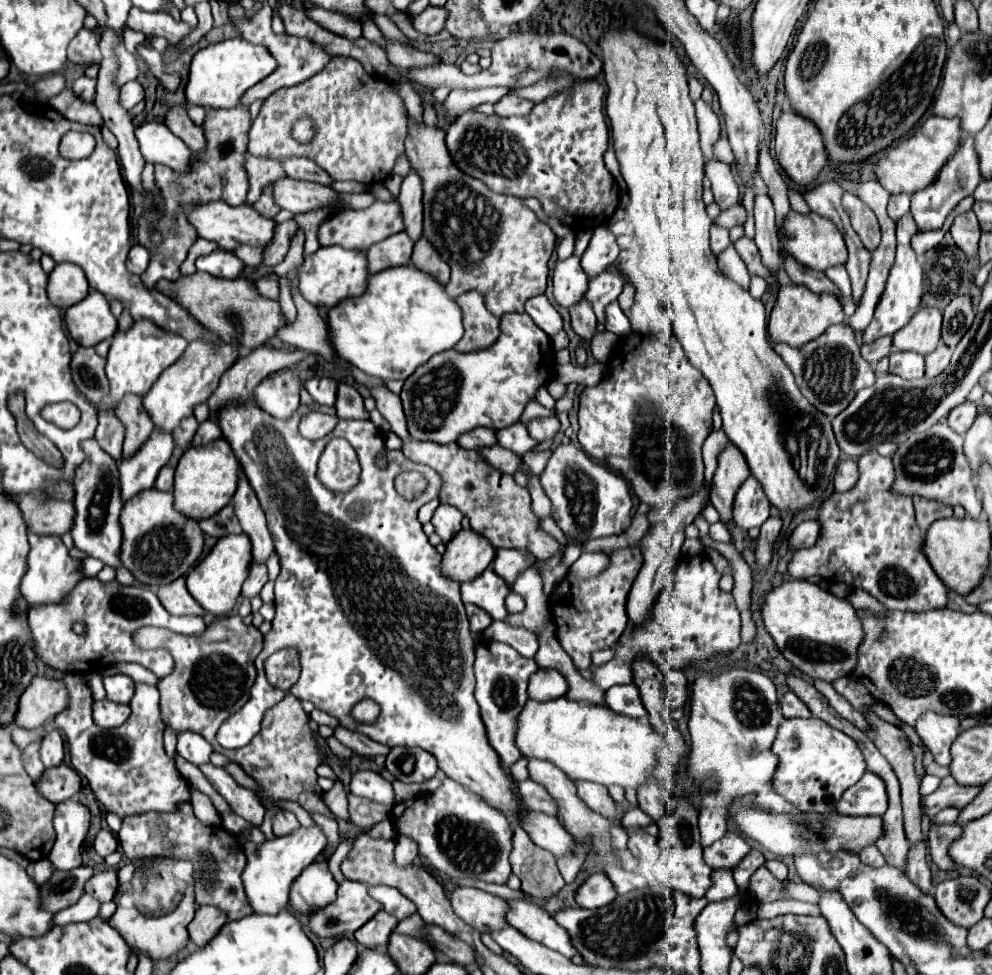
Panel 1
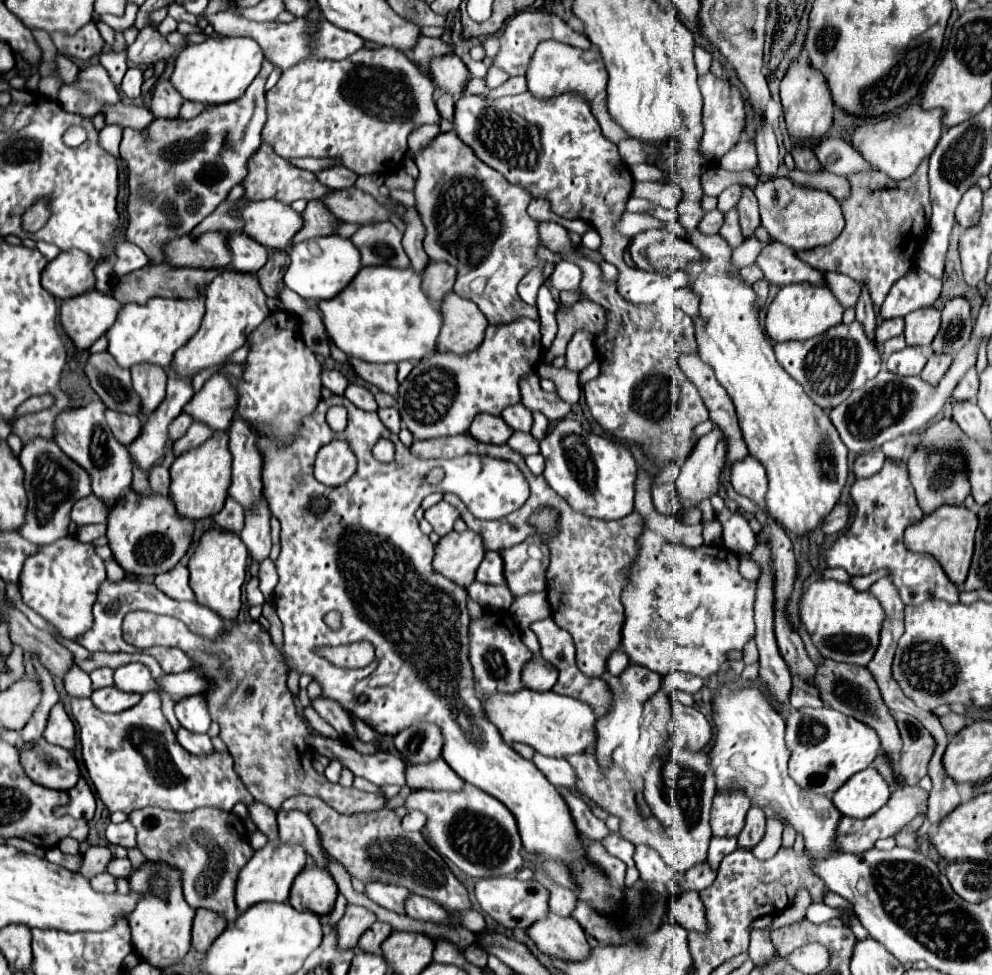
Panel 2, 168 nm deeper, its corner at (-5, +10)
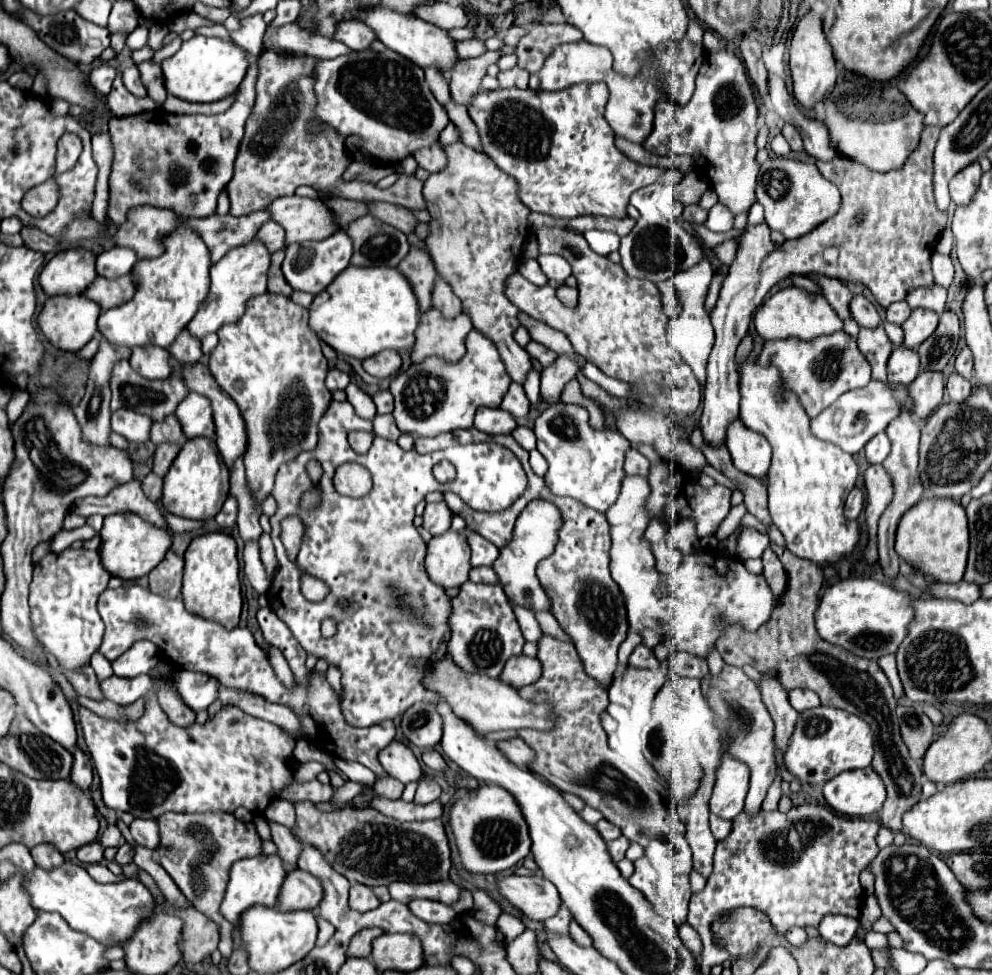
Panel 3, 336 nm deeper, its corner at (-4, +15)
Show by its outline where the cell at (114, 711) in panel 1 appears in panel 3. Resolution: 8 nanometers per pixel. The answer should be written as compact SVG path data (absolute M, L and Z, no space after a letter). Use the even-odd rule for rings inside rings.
M112 675L110 679L100 683L104 699L116 705L132 705L136 699L144 697L152 689L150 675L138 675L134 679L122 679Z

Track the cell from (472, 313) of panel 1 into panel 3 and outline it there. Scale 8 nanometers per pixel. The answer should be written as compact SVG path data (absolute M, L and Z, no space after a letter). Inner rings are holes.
M428 309L420 317L416 329L416 345L412 349L412 361L418 363L430 355L440 355L446 361L458 361L464 357L464 341L472 331L472 321L468 313L458 313L446 319L438 309Z

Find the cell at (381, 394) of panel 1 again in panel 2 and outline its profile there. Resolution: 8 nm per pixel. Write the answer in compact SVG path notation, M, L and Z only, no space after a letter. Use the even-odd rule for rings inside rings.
M349 358L349 362L353 364L355 372L369 384L377 386L379 390L395 396L399 382L397 382L397 364L369 364L363 360L355 360Z

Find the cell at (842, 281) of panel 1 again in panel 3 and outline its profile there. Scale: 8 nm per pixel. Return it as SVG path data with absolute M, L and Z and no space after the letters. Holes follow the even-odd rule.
M926 127L920 147L910 155L904 167L888 173L872 171L866 165L846 157L836 157L830 163L818 161L816 165L820 173L840 189L842 207L834 217L800 239L786 239L786 245L772 243L766 223L746 225L738 239L738 253L720 289L716 307L710 313L716 343L708 361L708 385L704 391L704 407L700 417L704 445L726 445L726 433L738 417L740 403L736 347L746 335L754 311L760 307L774 283L788 277L790 273L806 275L816 271L846 283L862 283L872 291L874 299L882 307L902 301L914 287L934 283L930 255L936 237L946 229L948 223L946 213L936 209L932 195L932 153L938 133L940 127ZM828 247L838 249L836 263L824 259L824 251Z

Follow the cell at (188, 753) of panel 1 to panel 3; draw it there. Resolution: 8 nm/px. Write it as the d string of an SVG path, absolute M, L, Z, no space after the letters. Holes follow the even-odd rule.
M178 669L176 673L178 677L174 677L174 689L178 689L178 697L182 697L182 701L194 709L194 713L208 709L208 705L216 701L218 681L214 677L186 669Z

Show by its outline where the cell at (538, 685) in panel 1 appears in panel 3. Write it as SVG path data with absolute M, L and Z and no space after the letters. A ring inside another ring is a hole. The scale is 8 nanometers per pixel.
M516 655L510 657L502 671L502 681L510 683L514 687L526 687L532 685L542 677L542 663L536 657L526 657L526 655Z

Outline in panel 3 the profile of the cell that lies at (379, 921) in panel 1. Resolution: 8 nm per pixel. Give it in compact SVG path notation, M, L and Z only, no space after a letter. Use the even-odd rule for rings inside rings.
M368 927L362 929L360 933L354 935L354 939L350 941L350 949L348 949L348 957L370 957L372 953L372 941L382 935L384 931L378 927Z

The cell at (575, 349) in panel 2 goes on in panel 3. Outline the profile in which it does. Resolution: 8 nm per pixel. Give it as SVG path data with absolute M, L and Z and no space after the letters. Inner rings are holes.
M560 353L558 359L546 367L540 375L540 393L542 401L554 403L560 399L560 393L568 381L572 381L578 373L578 361L572 355Z

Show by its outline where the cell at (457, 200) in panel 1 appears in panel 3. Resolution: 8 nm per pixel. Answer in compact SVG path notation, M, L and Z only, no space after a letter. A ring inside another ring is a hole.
M460 141L446 145L444 151L448 157L448 165L442 171L432 173L424 181L424 201L430 213L430 235L424 239L424 243L436 265L438 275L446 279L452 285L454 293L460 297L464 311L474 323L474 329L494 341L512 381L524 385L526 373L532 369L532 363L530 355L512 337L514 331L520 327L520 309L506 297L506 279L518 271L520 253L530 233L528 215L532 211L518 199L518 183L510 175L500 171L486 153L466 147Z

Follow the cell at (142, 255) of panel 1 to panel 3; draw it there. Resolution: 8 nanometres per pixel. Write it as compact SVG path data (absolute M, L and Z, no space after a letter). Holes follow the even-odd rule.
M112 247L108 251L102 251L96 257L96 271L102 277L116 279L116 277L122 277L122 275L130 273L136 263L138 263L138 255L134 253L134 249Z

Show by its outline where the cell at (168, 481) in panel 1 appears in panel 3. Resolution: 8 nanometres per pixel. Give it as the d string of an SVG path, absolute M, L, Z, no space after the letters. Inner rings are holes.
M148 473L148 475L142 479L142 491L144 491L146 497L150 497L152 501L156 501L156 499L162 497L162 487L164 487L164 479L158 477L156 473Z

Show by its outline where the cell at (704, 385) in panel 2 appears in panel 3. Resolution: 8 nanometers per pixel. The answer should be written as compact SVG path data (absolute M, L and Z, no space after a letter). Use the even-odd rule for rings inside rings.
M702 261L690 269L680 271L672 278L672 283L680 301L682 301L682 313L678 319L672 319L668 323L668 343L670 347L674 347L682 359L686 361L686 365L690 365L692 373L696 375L698 383L702 385L702 389L706 387L706 365L708 365L708 355L712 351L714 345L714 331L712 331L712 323L708 317L708 311L704 307L704 301L708 293L710 279L713 278L714 269L708 261Z

